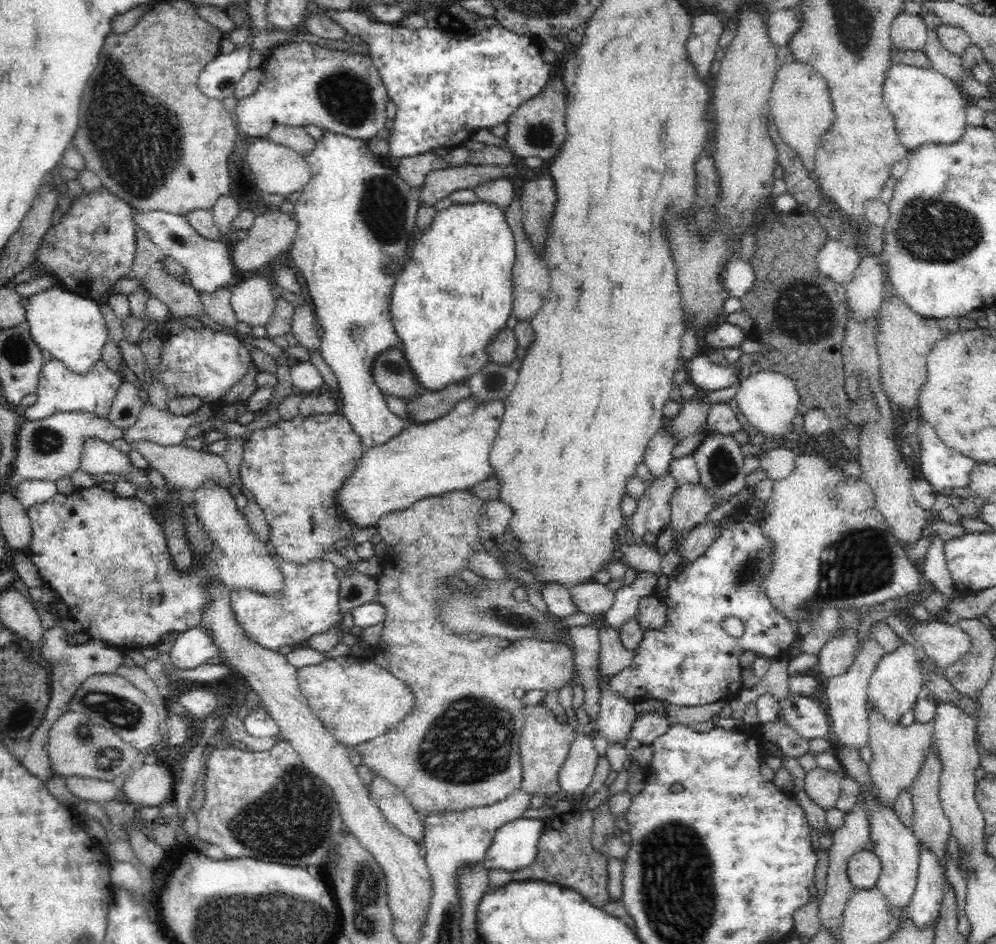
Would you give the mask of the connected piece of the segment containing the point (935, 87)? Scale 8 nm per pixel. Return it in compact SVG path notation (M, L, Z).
M894 63L882 82L882 96L894 115L900 142L909 150L928 143L954 144L967 125L966 104L961 91L946 75L930 68Z

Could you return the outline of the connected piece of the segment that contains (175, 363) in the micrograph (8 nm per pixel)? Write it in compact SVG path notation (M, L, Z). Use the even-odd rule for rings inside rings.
M186 327L176 336L164 337L159 362L159 378L170 397L198 397L217 404L230 388L244 378L252 364L250 353L238 337L204 327L201 331Z

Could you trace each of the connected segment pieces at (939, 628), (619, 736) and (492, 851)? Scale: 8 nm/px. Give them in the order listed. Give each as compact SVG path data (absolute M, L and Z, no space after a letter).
M933 621L912 624L907 636L922 645L932 664L944 670L971 651L972 641L958 625Z
M599 662L597 667L598 693L598 712L596 712L596 724L599 734L609 742L619 742L624 745L630 724L636 718L633 700L618 694L611 689L608 678L600 673Z
M522 817L503 824L494 832L490 848L484 856L488 871L502 869L514 872L527 868L539 851L539 840L545 829L542 819Z

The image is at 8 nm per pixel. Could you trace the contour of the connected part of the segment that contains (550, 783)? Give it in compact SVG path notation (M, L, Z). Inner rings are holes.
M544 703L526 704L523 708L525 722L519 740L523 779L521 790L533 796L539 794L556 794L561 791L559 772L564 764L571 744L577 739L576 731L567 720L561 721L555 713L546 709Z

